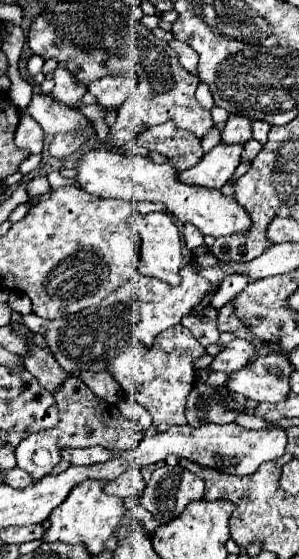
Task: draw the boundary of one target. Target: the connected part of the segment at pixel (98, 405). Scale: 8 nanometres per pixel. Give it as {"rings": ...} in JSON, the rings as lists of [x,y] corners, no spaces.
{"rings":[[[76,376],[68,378],[64,386],[54,394],[56,404],[60,408],[60,422],[52,430],[38,432],[22,440],[16,448],[18,466],[34,478],[44,478],[52,472],[52,468],[60,462],[60,450],[68,446],[106,446],[108,450],[130,450],[140,444],[144,438],[144,430],[138,422],[128,420],[116,406],[106,404],[106,400],[94,396],[90,388]]]}

